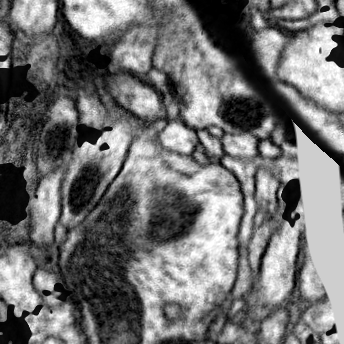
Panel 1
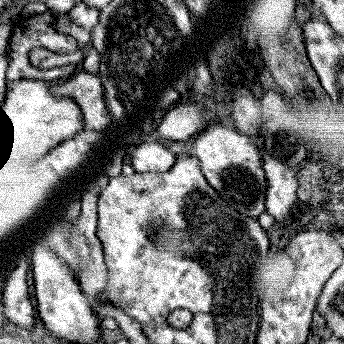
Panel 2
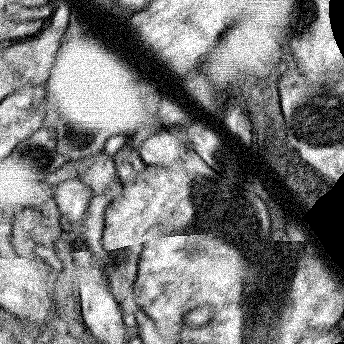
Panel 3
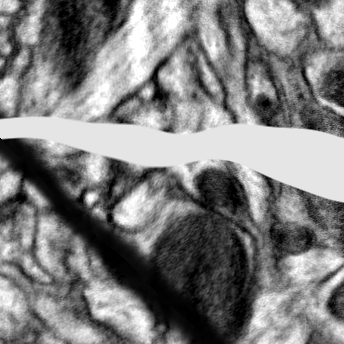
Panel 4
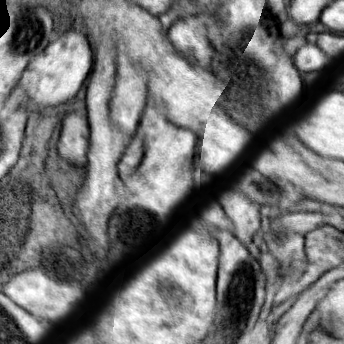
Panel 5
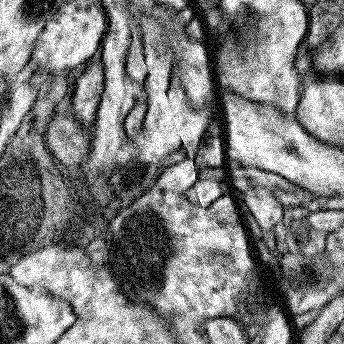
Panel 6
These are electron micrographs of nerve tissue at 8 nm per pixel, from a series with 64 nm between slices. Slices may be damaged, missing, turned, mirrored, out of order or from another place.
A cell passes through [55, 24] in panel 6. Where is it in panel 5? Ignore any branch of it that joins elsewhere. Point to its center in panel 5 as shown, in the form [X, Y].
[54, 75]

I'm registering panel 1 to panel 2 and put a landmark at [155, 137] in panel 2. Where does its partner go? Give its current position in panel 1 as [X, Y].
[170, 118]

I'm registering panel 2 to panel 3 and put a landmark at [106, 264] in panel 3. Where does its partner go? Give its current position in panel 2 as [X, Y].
[68, 260]

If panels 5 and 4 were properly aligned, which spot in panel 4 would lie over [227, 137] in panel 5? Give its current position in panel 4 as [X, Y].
[112, 55]

